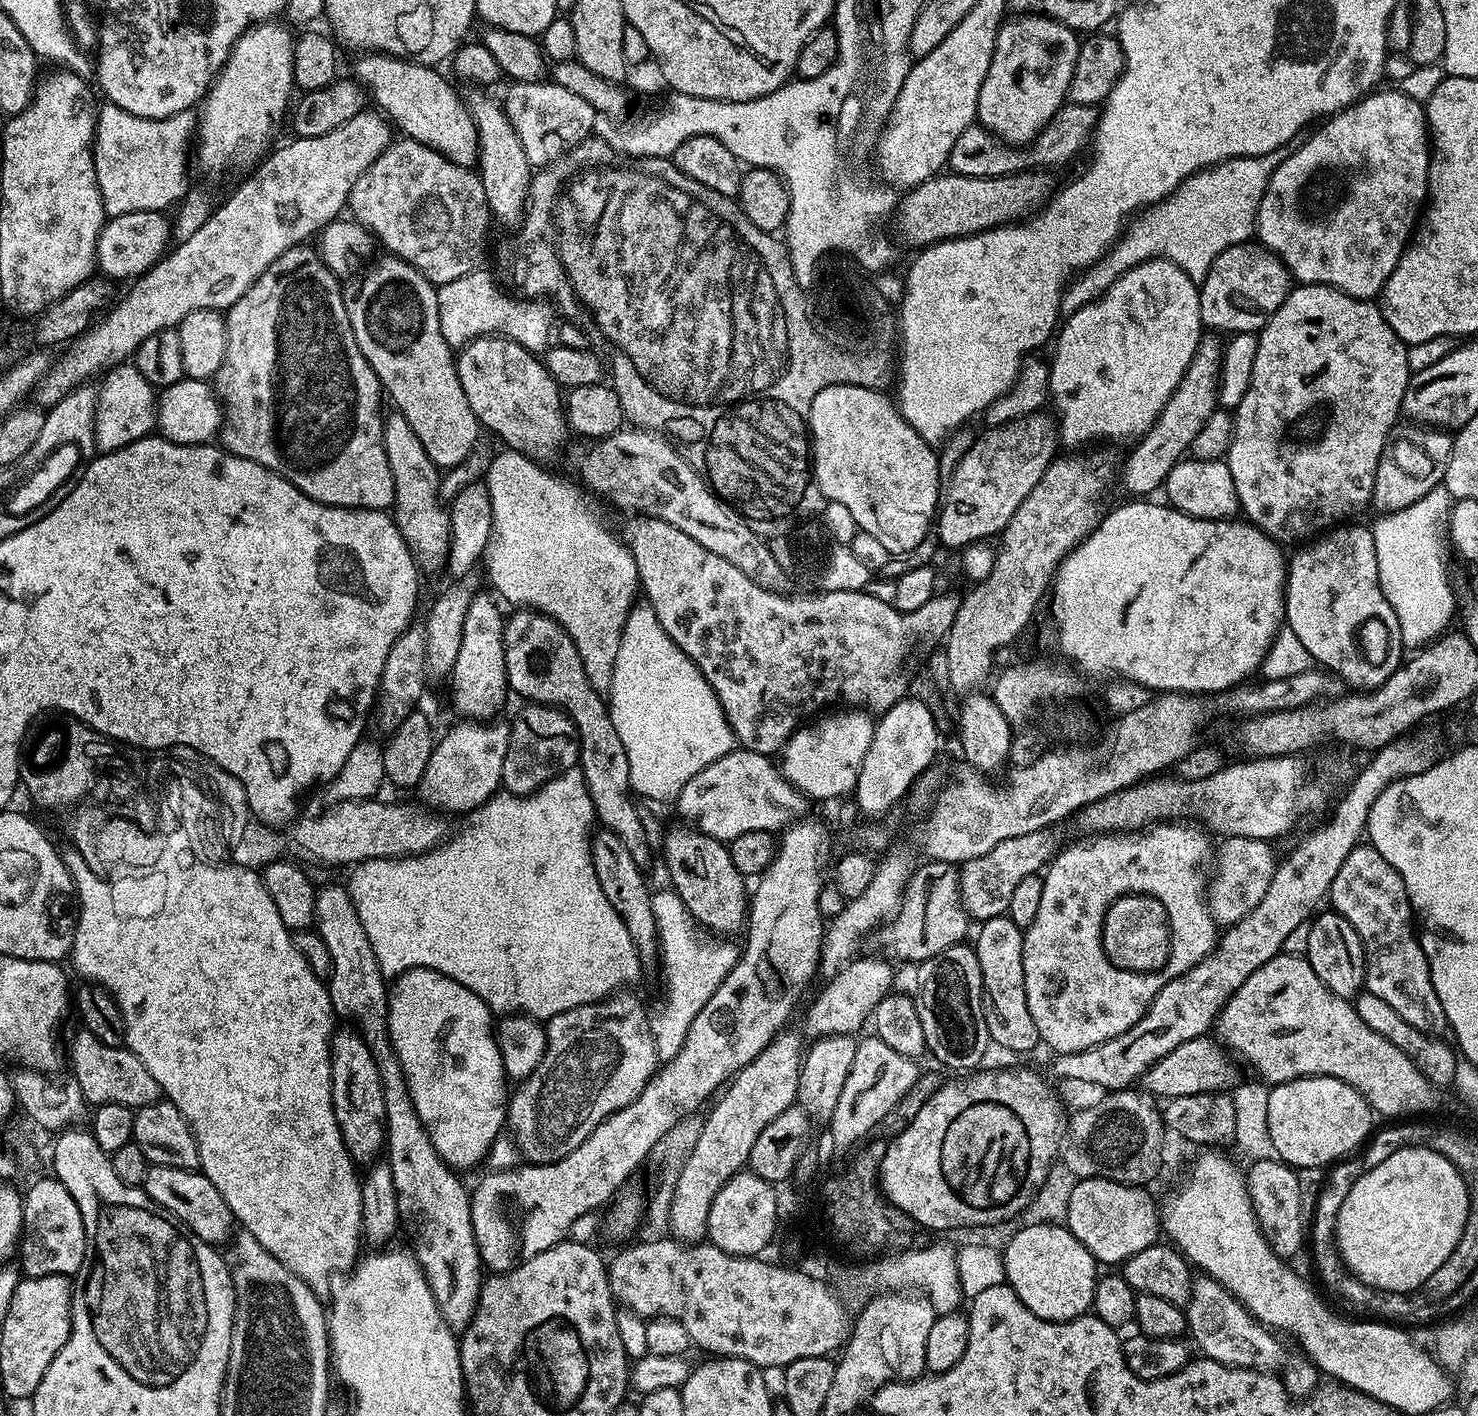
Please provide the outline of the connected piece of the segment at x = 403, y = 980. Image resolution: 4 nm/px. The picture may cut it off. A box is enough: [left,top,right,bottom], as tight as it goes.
[388,968,510,1168]

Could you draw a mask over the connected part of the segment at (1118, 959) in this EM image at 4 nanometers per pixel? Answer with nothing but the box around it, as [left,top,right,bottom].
[1102,896,1172,972]

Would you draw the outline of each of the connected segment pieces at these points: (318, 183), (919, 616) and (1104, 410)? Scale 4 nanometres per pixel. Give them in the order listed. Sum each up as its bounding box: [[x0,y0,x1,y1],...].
[[38,110,394,406],[622,515,961,757],[1048,258,1202,450]]

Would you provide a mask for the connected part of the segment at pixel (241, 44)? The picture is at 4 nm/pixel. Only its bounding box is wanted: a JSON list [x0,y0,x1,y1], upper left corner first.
[194,22,294,172]

